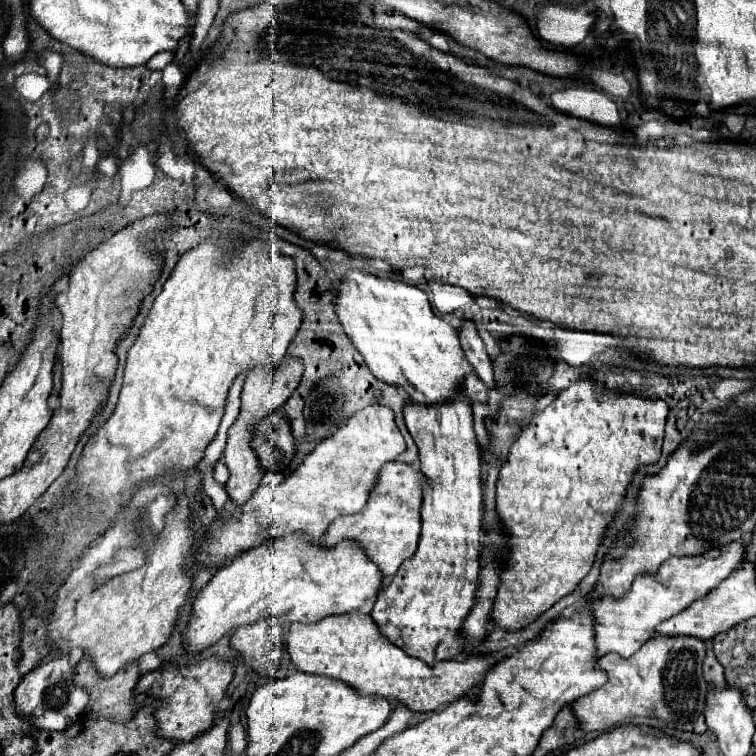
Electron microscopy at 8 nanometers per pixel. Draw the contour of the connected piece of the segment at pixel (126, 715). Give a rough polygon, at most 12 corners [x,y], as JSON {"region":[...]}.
{"region":[[89,659],[75,667],[73,683],[89,691],[83,715],[129,721],[149,701],[133,699],[137,663],[105,679]]}

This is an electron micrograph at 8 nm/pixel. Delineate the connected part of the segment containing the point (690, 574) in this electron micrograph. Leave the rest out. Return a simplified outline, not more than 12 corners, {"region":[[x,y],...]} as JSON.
{"region":[[743,541],[671,557],[623,597],[593,601],[597,651],[631,657],[661,621],[705,597]]}

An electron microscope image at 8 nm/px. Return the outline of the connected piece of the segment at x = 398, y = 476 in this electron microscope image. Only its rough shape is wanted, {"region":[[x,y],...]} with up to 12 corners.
{"region":[[391,461],[365,509],[335,519],[321,545],[357,541],[383,581],[413,557],[421,473]]}

